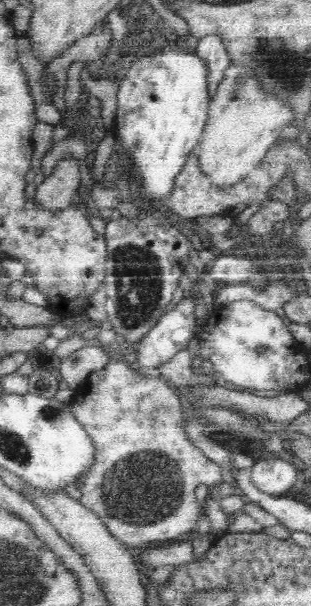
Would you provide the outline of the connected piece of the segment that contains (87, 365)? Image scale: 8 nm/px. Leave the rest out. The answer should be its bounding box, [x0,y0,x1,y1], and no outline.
[60,346,112,389]

